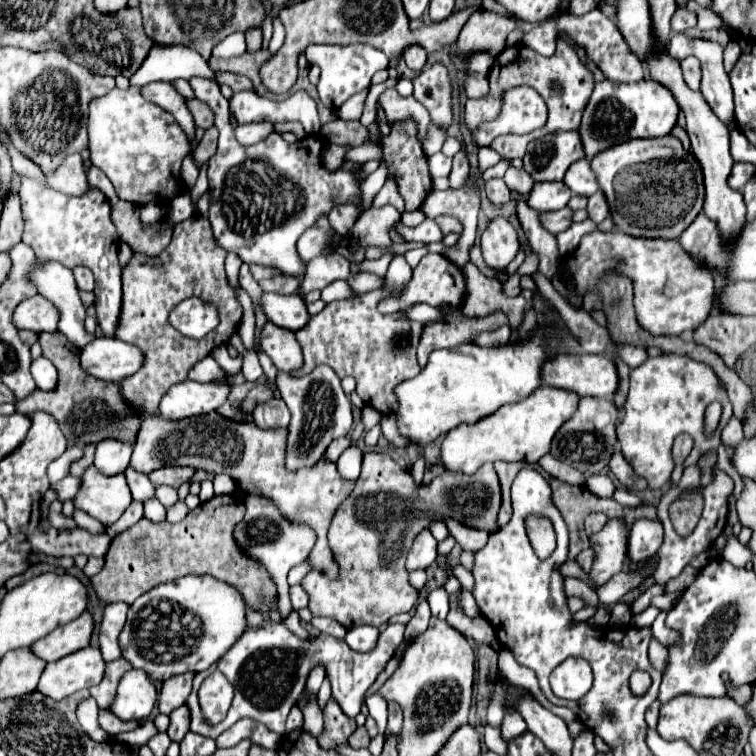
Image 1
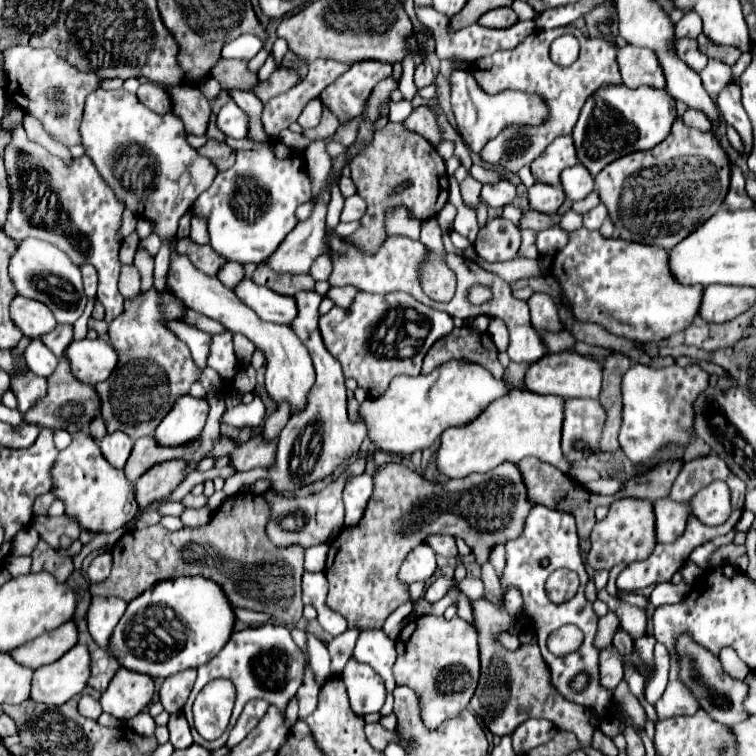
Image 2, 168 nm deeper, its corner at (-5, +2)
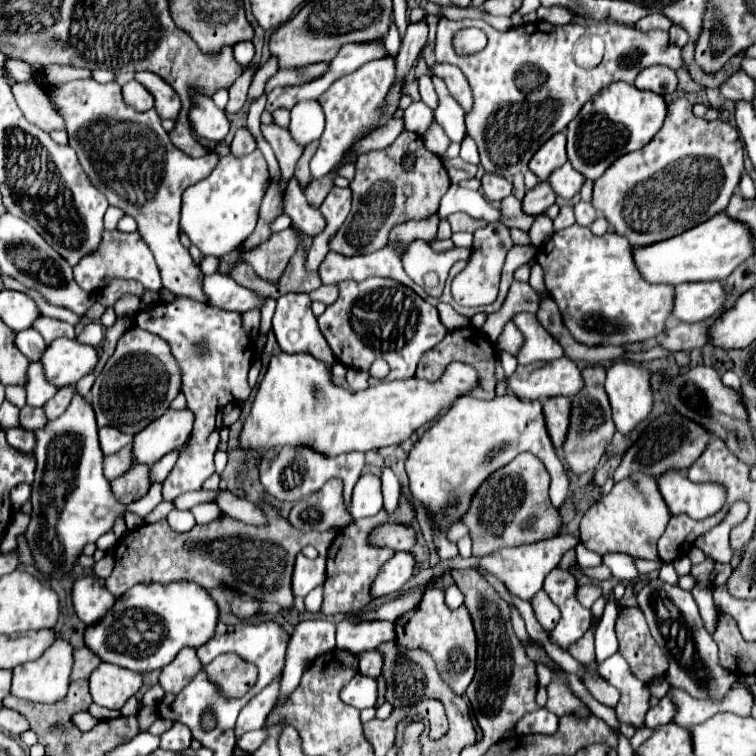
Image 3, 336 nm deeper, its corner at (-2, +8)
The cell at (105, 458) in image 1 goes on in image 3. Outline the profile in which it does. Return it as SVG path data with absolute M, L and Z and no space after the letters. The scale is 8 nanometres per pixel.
M113 426L99 428L99 442L101 442L101 450L103 450L105 456L119 452L119 450L121 450L125 444L129 444L131 440L133 440L133 436L123 434L123 432L119 432L117 428L113 428Z

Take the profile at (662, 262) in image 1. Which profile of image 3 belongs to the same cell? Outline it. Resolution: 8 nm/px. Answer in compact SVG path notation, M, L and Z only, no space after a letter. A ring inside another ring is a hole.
M573 224L555 232L553 238L539 248L537 262L545 272L547 290L577 342L587 346L643 342L659 336L665 328L665 320L671 316L675 288L641 280L633 264L633 248L629 240L617 232L595 236L589 228ZM605 324L613 324L615 330L605 332Z

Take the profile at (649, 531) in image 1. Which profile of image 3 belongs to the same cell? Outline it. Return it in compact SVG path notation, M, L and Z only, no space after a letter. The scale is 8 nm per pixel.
M669 470L657 480L657 484L671 516L687 514L693 520L703 520L725 506L723 484L697 484L687 480L687 476L679 470Z

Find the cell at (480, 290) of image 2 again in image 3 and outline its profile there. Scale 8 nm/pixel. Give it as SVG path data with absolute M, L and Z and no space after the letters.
M491 222L483 228L479 228L475 232L473 238L473 248L471 248L471 258L465 270L461 270L453 284L451 284L451 292L457 304L461 306L483 306L483 304L493 304L499 292L499 276L501 276L501 268L505 262L505 254L509 252L509 248L513 246L509 228L505 224Z

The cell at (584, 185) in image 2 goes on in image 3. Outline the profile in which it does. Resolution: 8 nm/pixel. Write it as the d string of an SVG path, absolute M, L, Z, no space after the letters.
M567 162L567 164L563 164L561 168L557 168L557 170L549 176L547 182L549 182L551 188L557 192L557 196L569 200L569 198L573 198L573 196L579 192L579 188L581 188L583 182L585 182L585 176L581 176L581 172L577 172L577 170Z

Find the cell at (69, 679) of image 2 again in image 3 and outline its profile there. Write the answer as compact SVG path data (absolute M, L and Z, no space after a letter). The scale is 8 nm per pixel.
M55 640L53 646L45 650L41 660L21 664L13 668L13 686L11 694L29 702L39 702L39 704L55 704L57 700L63 700L69 692L71 684L71 668L73 668L73 646L67 640Z

